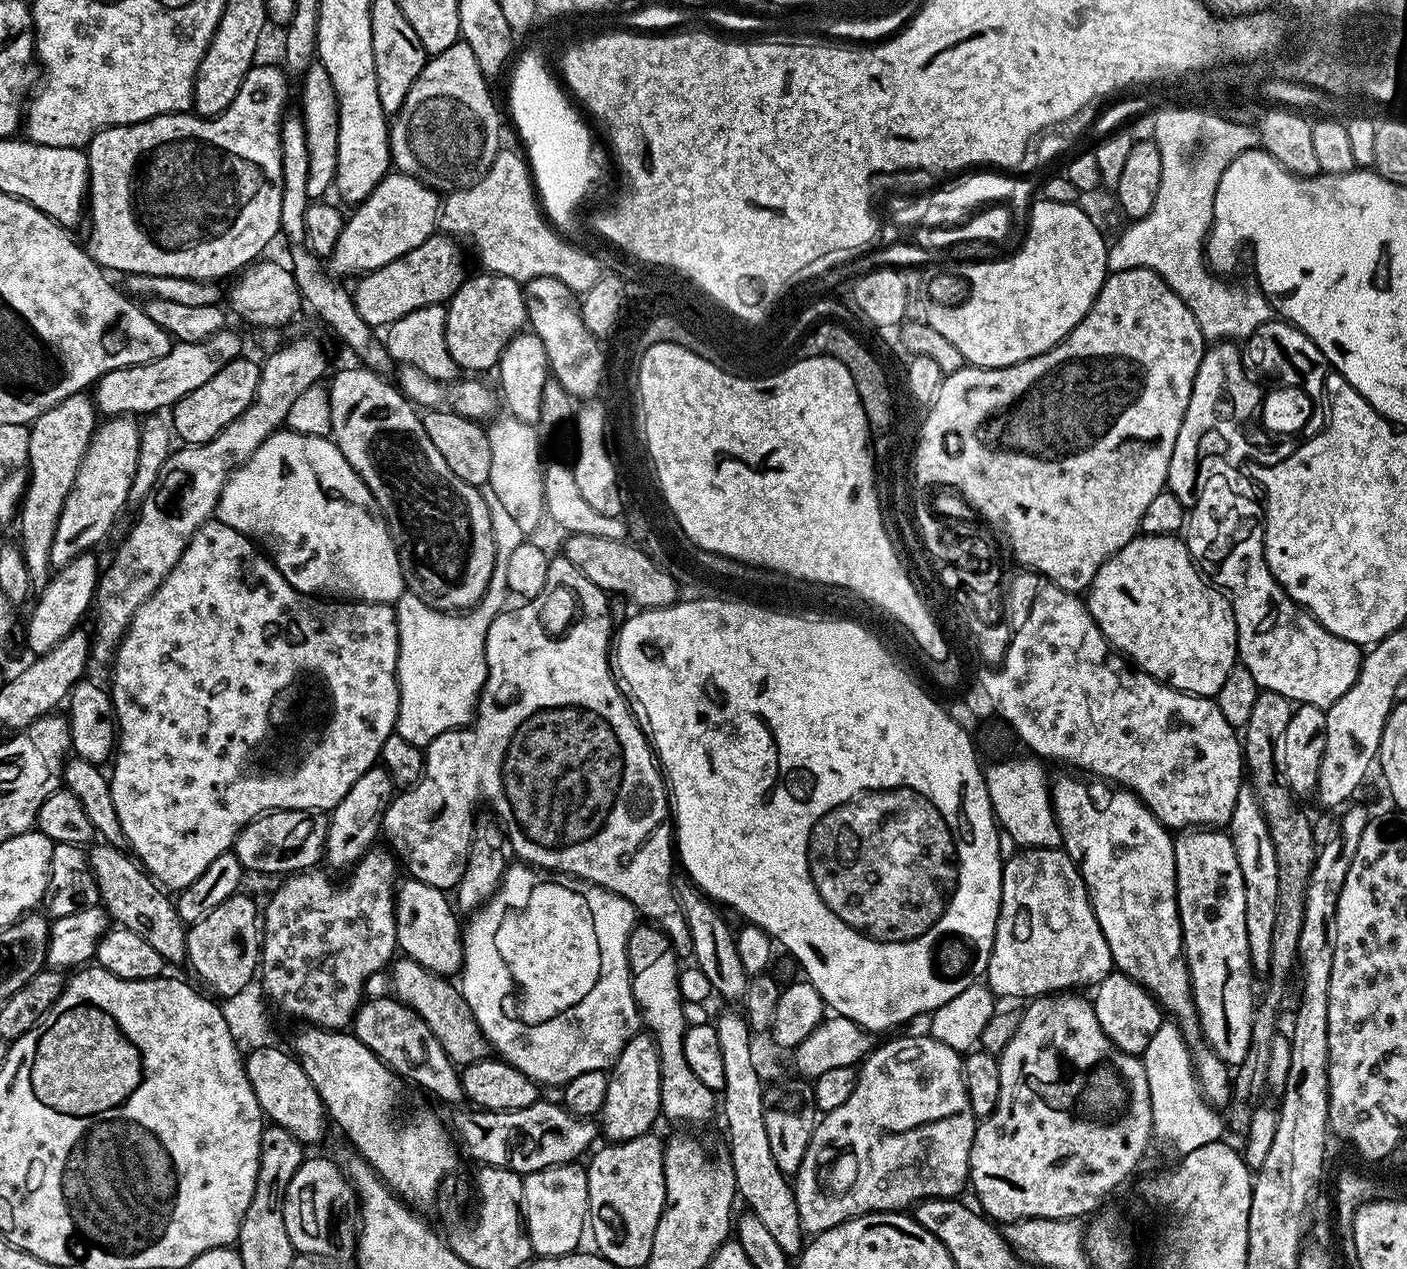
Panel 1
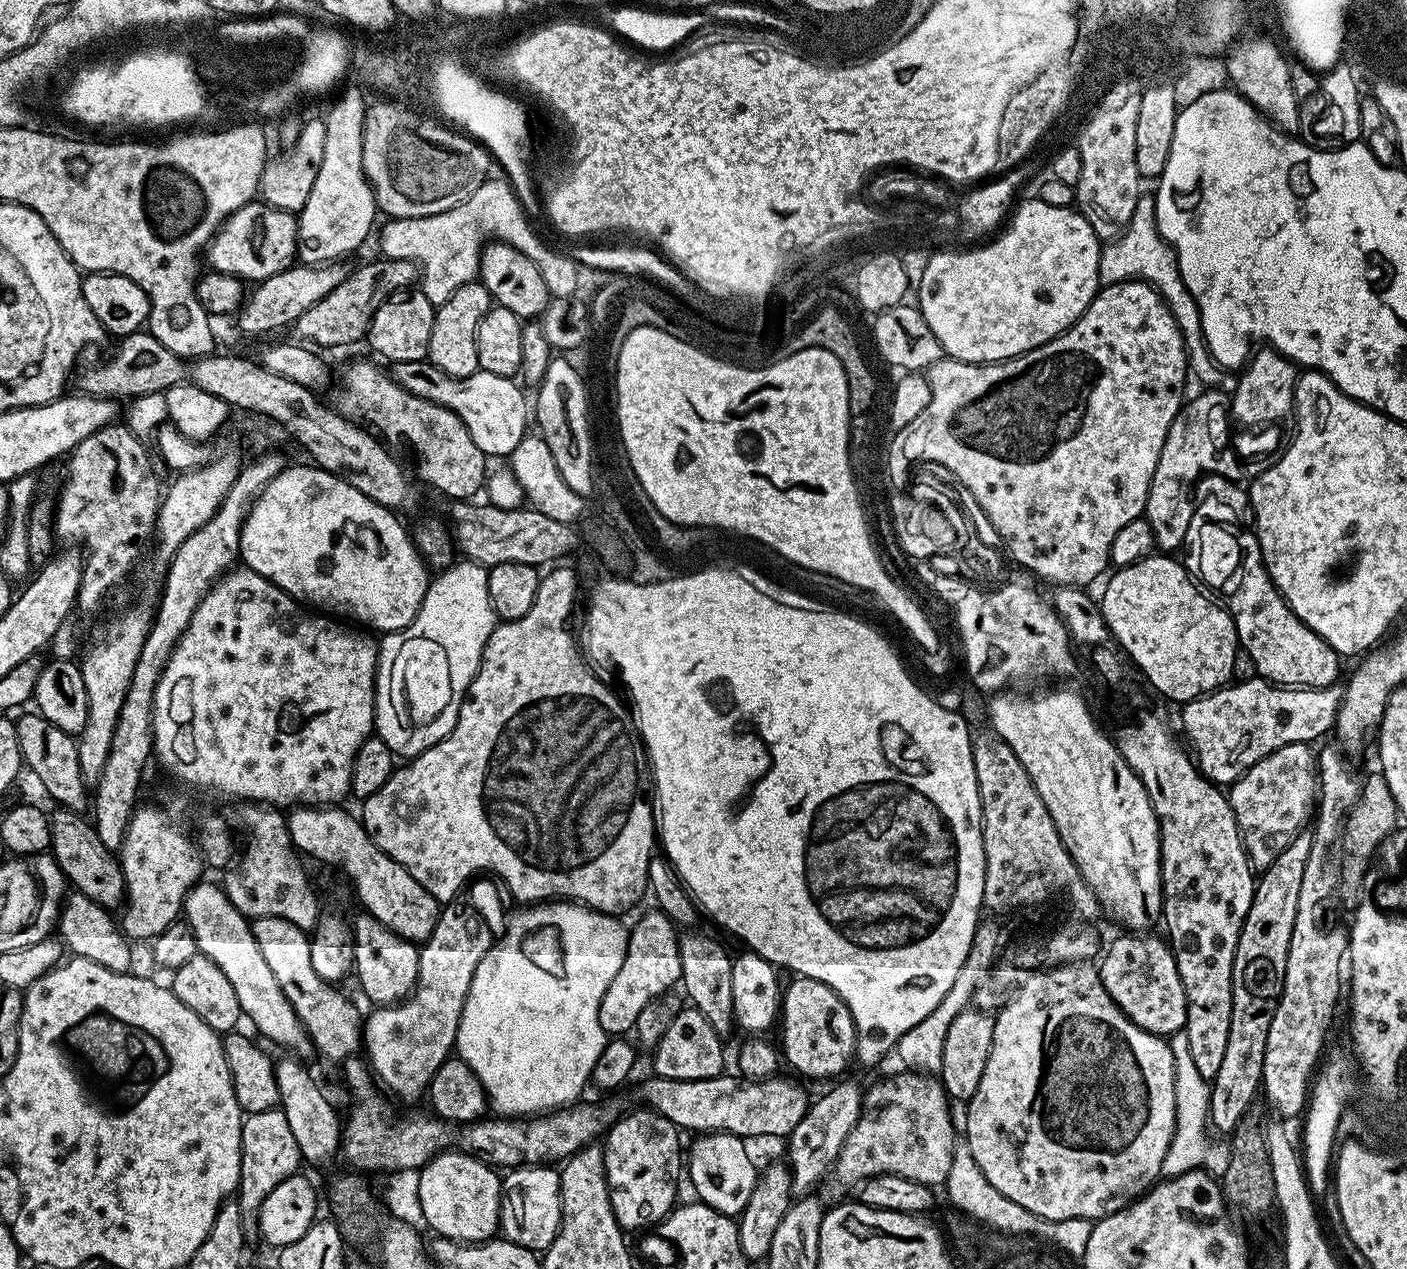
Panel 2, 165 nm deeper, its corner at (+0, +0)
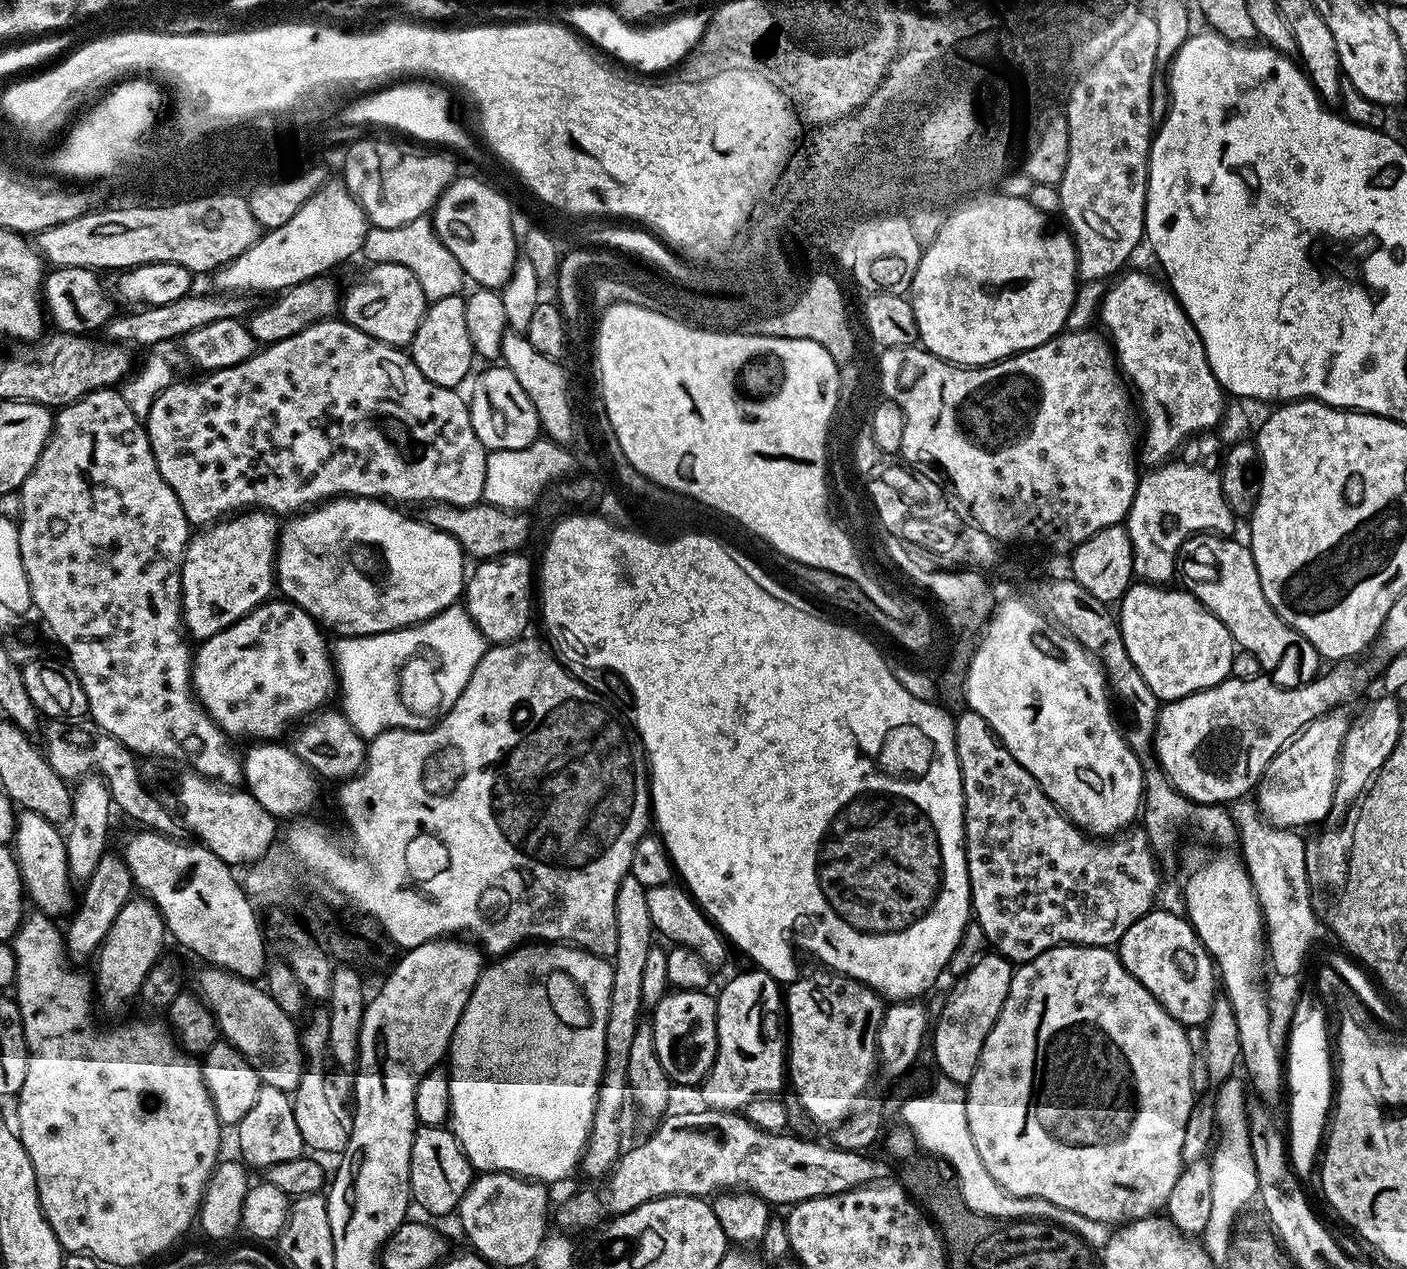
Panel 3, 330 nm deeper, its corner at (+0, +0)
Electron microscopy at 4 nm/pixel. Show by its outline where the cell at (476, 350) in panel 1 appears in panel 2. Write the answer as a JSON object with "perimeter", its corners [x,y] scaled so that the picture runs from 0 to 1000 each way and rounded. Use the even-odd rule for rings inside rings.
{"perimeter":[[[343,222],[326,225],[316,240],[310,243],[308,257],[306,260],[303,284],[318,296],[329,298],[340,292],[338,286],[338,261],[348,243],[350,242],[350,232]]]}

